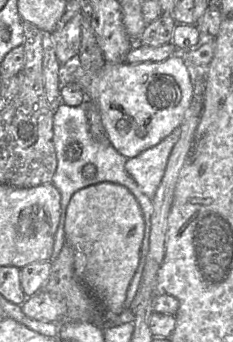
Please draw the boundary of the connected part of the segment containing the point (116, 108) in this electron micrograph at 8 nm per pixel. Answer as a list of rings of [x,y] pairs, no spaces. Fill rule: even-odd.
[[[175,54],[162,62],[139,64],[115,64],[106,62],[94,73],[85,71],[77,58],[61,65],[59,82],[62,85],[77,84],[85,93],[86,100],[94,102],[101,114],[101,120],[112,146],[127,159],[138,156],[143,151],[157,145],[165,137],[180,127],[186,110],[193,98],[193,68],[181,54]]]

